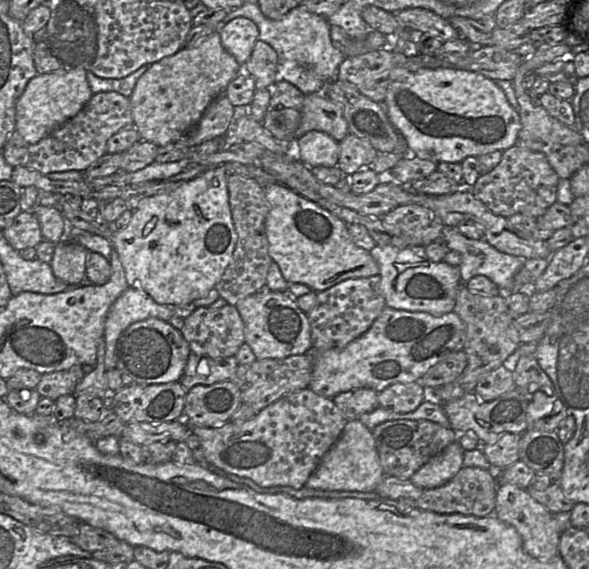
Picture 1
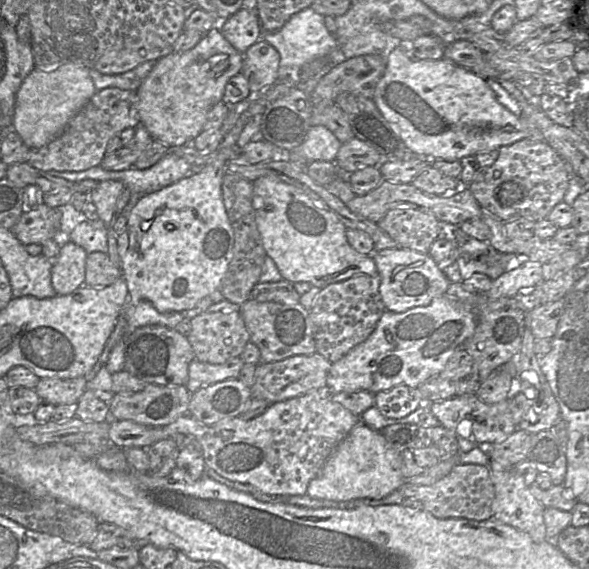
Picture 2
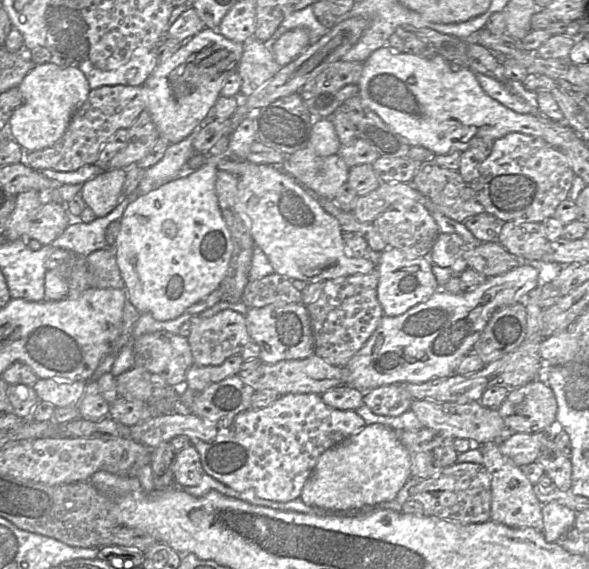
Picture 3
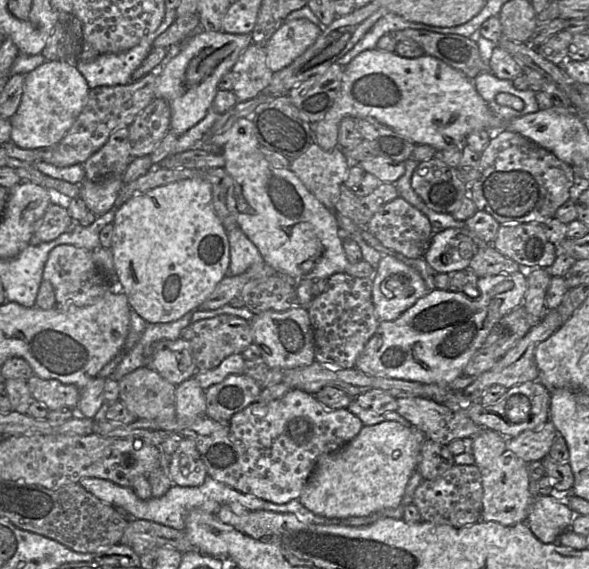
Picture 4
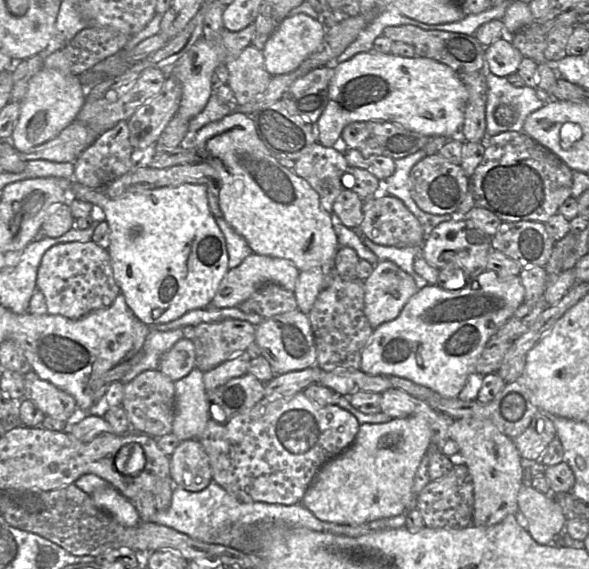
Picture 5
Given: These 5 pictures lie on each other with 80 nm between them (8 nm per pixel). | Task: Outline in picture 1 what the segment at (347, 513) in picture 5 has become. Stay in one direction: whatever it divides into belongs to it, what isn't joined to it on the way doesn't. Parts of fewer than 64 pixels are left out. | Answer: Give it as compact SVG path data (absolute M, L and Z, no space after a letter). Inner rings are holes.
M359 419L347 421L330 450L322 457L305 486L326 491L374 492L385 477L372 431Z

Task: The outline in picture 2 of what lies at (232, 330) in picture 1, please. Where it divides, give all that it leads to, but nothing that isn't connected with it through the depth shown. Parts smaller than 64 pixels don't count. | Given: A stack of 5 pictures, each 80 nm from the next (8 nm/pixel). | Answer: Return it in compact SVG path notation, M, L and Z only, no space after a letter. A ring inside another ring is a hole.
M205 311L189 320L190 330L186 338L190 343L195 359L211 364L223 364L238 357L250 341L249 332L239 311Z

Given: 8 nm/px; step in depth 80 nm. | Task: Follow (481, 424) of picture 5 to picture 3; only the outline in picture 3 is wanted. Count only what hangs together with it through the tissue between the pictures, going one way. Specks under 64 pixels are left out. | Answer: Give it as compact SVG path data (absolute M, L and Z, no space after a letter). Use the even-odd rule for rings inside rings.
M488 442L480 445L483 465L491 475L491 518L512 528L532 527L538 531L543 529L542 505L537 499L533 484L525 476L521 467L503 455L500 442Z

